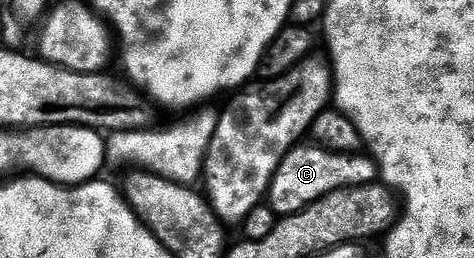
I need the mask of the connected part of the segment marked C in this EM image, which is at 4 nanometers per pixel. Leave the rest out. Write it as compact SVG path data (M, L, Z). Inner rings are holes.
M302 143L291 149L274 173L268 194L268 204L279 218L298 213L304 207L316 203L321 197L337 189L372 185L379 180L378 162L369 155L336 153L325 147L306 144Z

